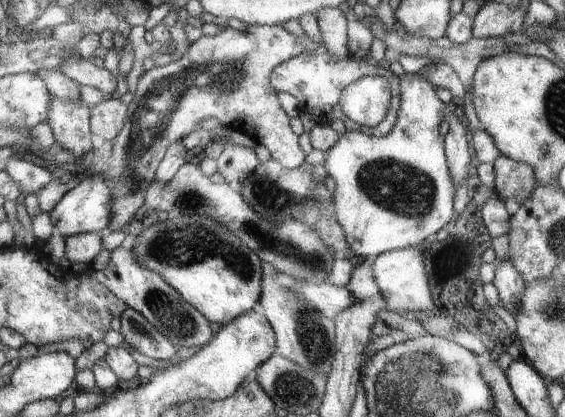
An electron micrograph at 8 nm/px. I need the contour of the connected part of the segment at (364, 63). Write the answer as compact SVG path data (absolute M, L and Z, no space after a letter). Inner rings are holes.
M315 51L303 52L301 55L291 57L281 65L278 65L273 70L271 81L272 86L277 91L285 91L285 93L289 93L295 97L298 101L300 111L311 114L313 119L319 124L329 124L333 119L340 119L345 123L347 131L352 132L353 130L357 130L364 134L369 134L370 136L389 135L396 126L402 102L400 77L395 75L391 69L384 66L377 66L377 64L365 58L356 63L349 56L339 59L333 55L329 55L327 52L323 52L323 54ZM367 76L386 77L392 85L392 106L390 107L385 121L376 125L375 128L359 125L352 119L349 119L341 109L340 104L342 93L345 91L346 87Z

